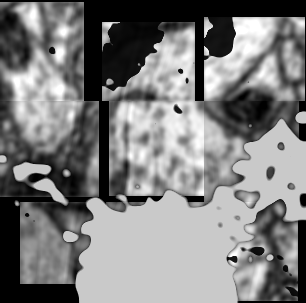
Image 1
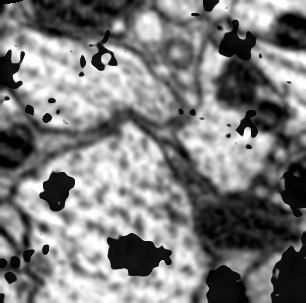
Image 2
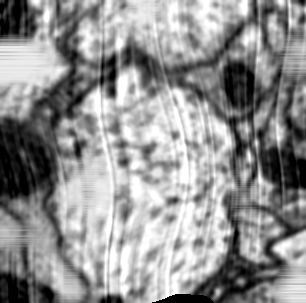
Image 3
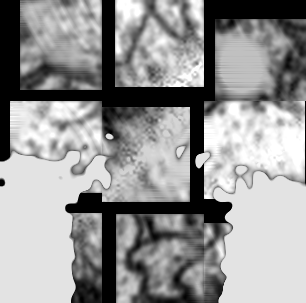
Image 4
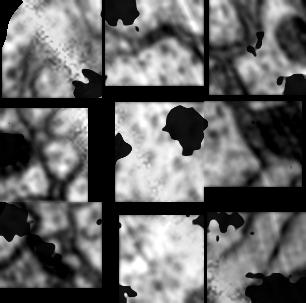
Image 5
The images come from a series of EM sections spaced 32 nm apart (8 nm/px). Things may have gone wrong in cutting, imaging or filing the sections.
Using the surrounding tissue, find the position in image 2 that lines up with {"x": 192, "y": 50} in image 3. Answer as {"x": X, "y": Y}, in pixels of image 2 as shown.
{"x": 62, "y": 118}

